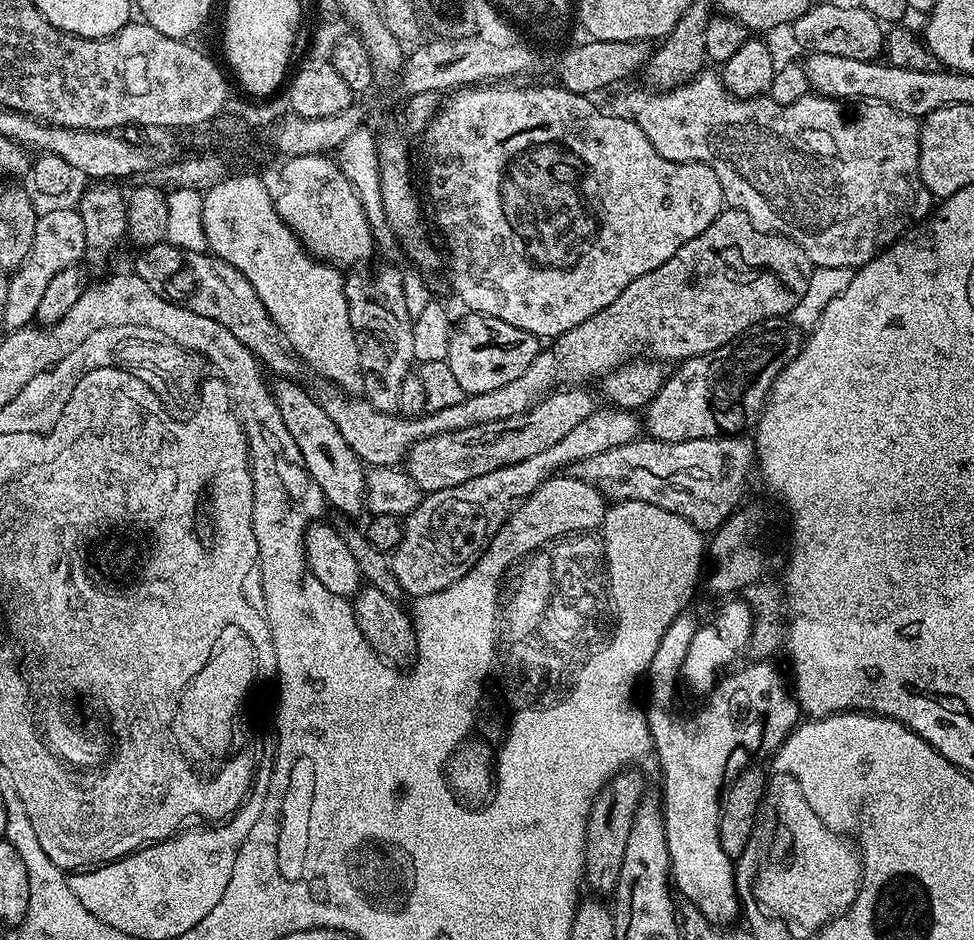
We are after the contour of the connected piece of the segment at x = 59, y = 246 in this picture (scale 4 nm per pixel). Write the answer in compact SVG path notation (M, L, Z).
M75 207L41 211L36 217L34 242L30 246L30 254L26 254L22 266L11 273L8 282L6 318L2 322L3 327L8 330L29 327L36 320L38 302L41 301L46 286L50 286L50 278L54 278L58 270L79 265L85 256L86 230L82 226L79 211Z

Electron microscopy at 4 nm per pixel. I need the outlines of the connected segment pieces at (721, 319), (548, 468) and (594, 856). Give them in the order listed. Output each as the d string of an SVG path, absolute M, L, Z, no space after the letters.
M725 207L724 211L718 214L718 218L714 218L714 222L710 222L710 226L706 226L706 230L702 230L702 234L698 234L698 238L690 238L690 242L686 242L686 246L682 246L682 250L678 250L678 254L674 254L674 258L666 258L666 262L662 262L662 266L658 266L658 270L650 270L650 274L642 274L642 278L634 278L634 282L630 282L630 286L626 286L626 290L622 290L622 294L618 294L618 298L614 298L614 302L610 302L610 306L606 306L606 310L598 310L598 314L594 314L594 318L586 318L586 322L582 322L574 330L566 330L566 334L555 337L549 343L552 345L549 348L547 345L547 347L541 350L534 358L534 362L530 362L530 366L526 366L526 370L522 370L522 374L518 374L518 378L514 378L514 382L506 382L506 386L498 386L498 390L486 390L486 394L474 394L473 396L465 395L464 401L458 406L446 406L446 410L428 412L419 418L401 418L399 415L391 412L383 412L373 406L369 400L363 399L356 394L342 392L335 384L327 382L320 382L320 385L314 388L314 395L316 402L322 406L322 410L326 410L326 414L330 414L330 418L334 421L334 426L338 426L338 431L342 434L342 438L346 438L350 450L354 450L354 454L361 462L374 468L391 468L399 465L405 459L408 449L413 444L418 443L419 440L425 440L427 436L437 436L443 432L460 430L466 426L496 422L502 418L512 418L522 414L534 407L539 400L543 400L545 396L549 395L550 389L553 386L576 386L583 383L586 378L594 376L597 376L597 378L603 377L611 372L612 369L620 368L621 365L628 363L629 360L641 357L643 354L657 362L669 362L668 360L683 362L692 356L710 354L722 346L731 344L747 328L752 328L755 324L762 323L763 320L775 320L787 317L794 310L794 306L798 306L802 294L806 294L806 282L808 281L809 274L812 273L813 267L813 264L806 258L806 254L793 240L787 240L785 236L778 236L770 232L758 230L754 226L754 222L750 222L750 218L744 212L740 212L736 208Z
M598 406L586 418L586 422L578 422L562 442L550 446L550 450L542 450L542 454L534 454L534 458L526 458L517 464L502 466L498 470L490 470L490 474L482 474L482 478L470 478L470 482L462 482L462 486L450 486L446 490L429 492L421 499L420 504L410 515L403 517L404 533L402 542L390 554L390 563L394 578L398 578L401 589L417 598L434 594L438 590L446 590L462 578L476 565L476 559L484 551L488 541L496 537L496 531L504 521L512 515L520 501L528 497L545 480L551 480L556 471L567 469L569 464L582 458L594 458L594 454L602 454L602 450L614 450L614 446L622 446L626 442L637 439L642 432L642 420L635 411L615 406Z
M633 770L619 772L609 780L605 788L594 798L586 822L586 846L584 847L584 878L589 893L608 898L615 893L618 878L622 874L622 858L626 858L626 842L630 839L630 826L634 826L636 811L645 799L644 780Z

